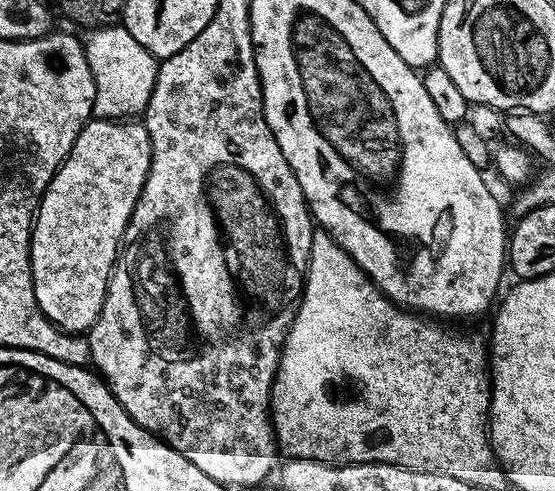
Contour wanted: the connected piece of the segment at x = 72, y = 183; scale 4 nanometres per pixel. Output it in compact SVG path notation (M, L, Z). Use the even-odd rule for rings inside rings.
M93 118L78 134L66 168L37 204L30 249L34 298L57 328L84 334L99 318L112 266L148 177L151 157L150 134L143 123L132 118Z

